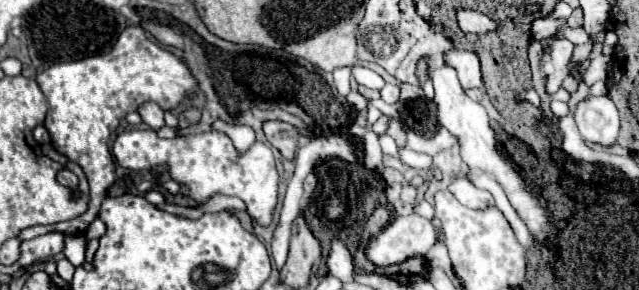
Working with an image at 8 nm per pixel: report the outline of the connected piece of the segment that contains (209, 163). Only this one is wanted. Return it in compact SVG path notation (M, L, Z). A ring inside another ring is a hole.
M129 130L115 138L113 156L119 162L119 166L129 170L149 170L157 164L169 164L169 174L173 176L173 180L185 184L181 192L191 196L195 202L205 202L209 196L217 192L239 196L247 204L247 212L251 214L251 218L255 218L261 226L271 224L273 208L277 204L279 174L275 168L271 148L261 142L255 142L245 156L237 158L237 152L229 136L221 132L163 140L153 130Z

